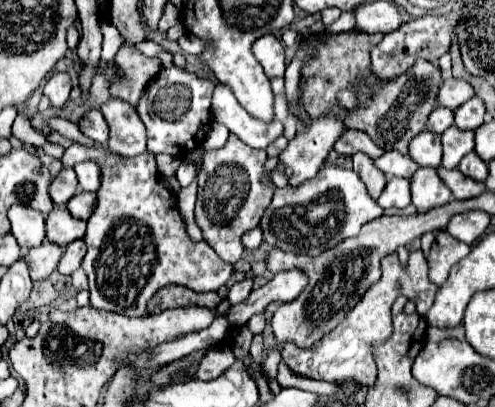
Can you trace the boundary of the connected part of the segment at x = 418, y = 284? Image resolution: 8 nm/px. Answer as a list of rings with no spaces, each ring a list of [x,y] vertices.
[[[422,250],[410,252],[408,264],[400,264],[396,254],[390,254],[382,260],[382,278],[374,282],[366,294],[362,296],[362,302],[358,302],[346,318],[330,332],[326,334],[318,344],[312,348],[298,348],[292,342],[286,342],[282,346],[282,360],[288,364],[288,368],[296,376],[304,378],[314,378],[314,380],[326,380],[326,382],[340,382],[340,380],[354,380],[366,386],[374,386],[376,382],[376,364],[374,364],[374,354],[372,348],[376,344],[386,342],[392,336],[392,316],[390,308],[398,296],[406,296],[408,300],[416,302],[416,312],[422,316],[426,310],[430,310],[434,302],[438,286],[434,286],[428,278],[428,264],[424,260]]]

